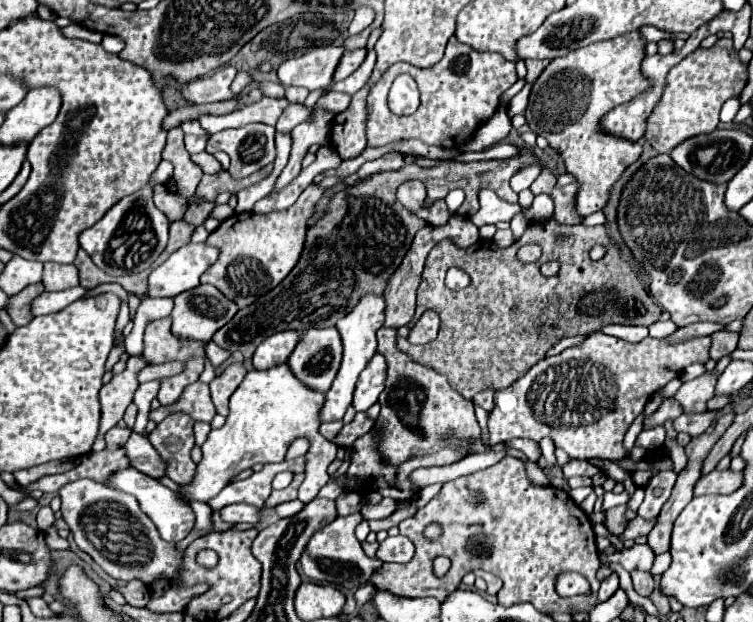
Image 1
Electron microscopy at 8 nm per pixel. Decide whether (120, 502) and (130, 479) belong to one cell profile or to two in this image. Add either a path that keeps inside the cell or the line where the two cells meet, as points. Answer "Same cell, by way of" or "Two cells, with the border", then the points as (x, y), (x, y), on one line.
Two cells, with the border (107, 484), (111, 488), (135, 496), (139, 501), (141, 510), (145, 512), (157, 527), (161, 538), (166, 540), (166, 543), (175, 543)

